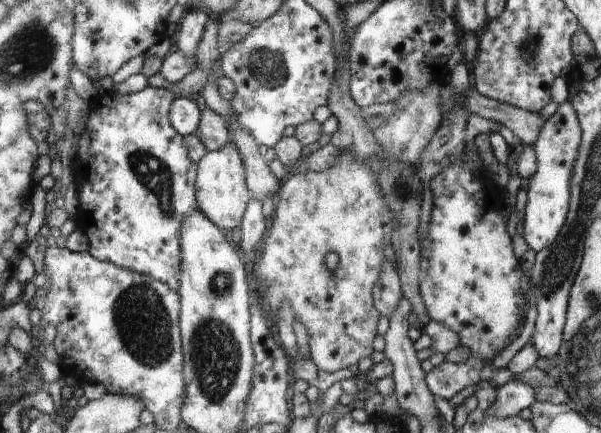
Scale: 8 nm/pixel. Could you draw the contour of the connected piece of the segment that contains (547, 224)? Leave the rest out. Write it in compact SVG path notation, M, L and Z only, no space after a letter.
M566 100L566 103L558 106L554 115L544 121L538 139L533 144L538 157L538 169L536 179L530 178L525 182L528 198L523 219L523 237L532 251L539 252L551 246L566 223L570 203L570 181L572 181L572 169L574 169L576 157L578 157L580 137L582 137L582 129L580 129L576 111L570 101Z

